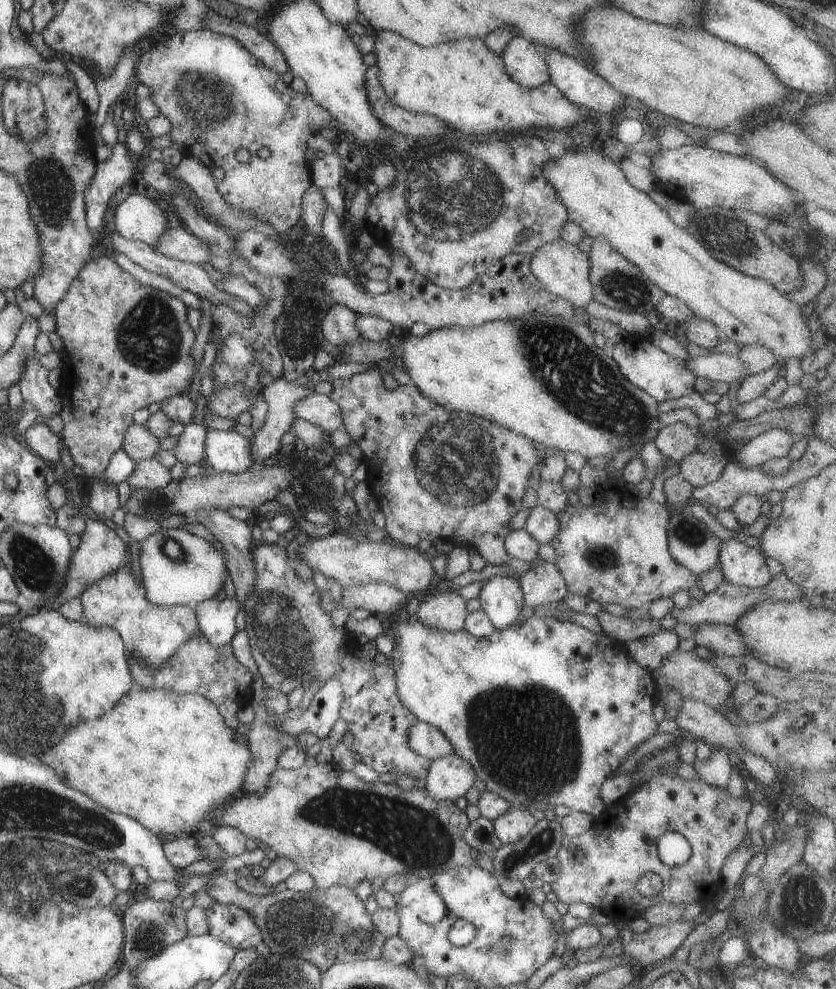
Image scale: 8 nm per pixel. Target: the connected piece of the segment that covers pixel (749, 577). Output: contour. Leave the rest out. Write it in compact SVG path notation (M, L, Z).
M733 537L719 543L718 564L722 578L740 587L760 587L773 578L764 554Z

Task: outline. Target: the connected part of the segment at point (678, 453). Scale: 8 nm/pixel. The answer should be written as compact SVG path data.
M685 423L669 424L659 429L654 436L654 444L663 456L678 463L686 454L693 453L704 439L699 434L699 428Z

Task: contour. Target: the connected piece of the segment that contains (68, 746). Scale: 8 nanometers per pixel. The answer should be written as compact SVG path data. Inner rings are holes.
M147 689L147 690L129 690L125 692L113 703L111 710L106 710L99 718L95 720L83 720L77 722L75 726L69 726L65 734L61 736L61 742L45 750L45 756L38 754L37 758L46 765L49 765L56 777L69 788L81 791L86 797L91 798L95 804L102 806L103 809L112 813L119 813L136 820L141 826L155 833L162 840L175 838L176 836L187 835L200 826L204 816L217 805L227 803L233 797L239 796L242 792L242 780L244 772L249 766L251 755L249 752L247 739L244 738L242 729L231 730L225 723L224 718L219 714L217 707L206 698L197 693L173 693L170 690Z

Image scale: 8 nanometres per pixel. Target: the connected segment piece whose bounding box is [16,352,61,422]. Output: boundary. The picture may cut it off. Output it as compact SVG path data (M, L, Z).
M39 354L29 357L22 368L19 380L16 382L24 402L31 403L38 415L48 418L57 415L61 402L57 390L47 383L48 371L39 365Z

